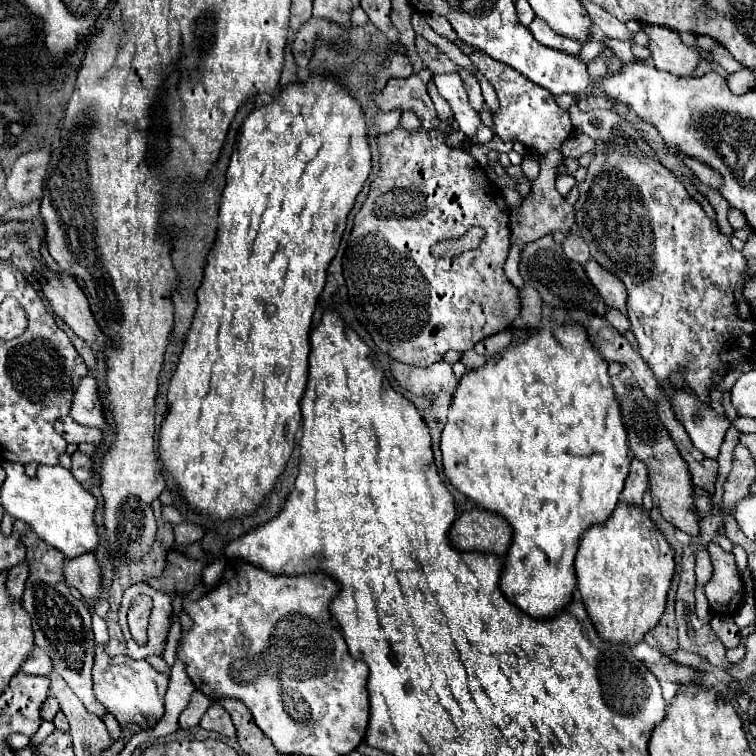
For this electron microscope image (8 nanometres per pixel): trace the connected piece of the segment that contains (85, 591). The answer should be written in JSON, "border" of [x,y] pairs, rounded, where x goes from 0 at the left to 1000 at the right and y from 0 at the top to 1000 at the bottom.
{"border":[[[116,730],[116,733],[106,733],[101,738],[87,738],[85,741],[85,770],[95,778],[103,778],[114,794],[130,791],[132,788],[132,751],[130,751],[124,733]]]}

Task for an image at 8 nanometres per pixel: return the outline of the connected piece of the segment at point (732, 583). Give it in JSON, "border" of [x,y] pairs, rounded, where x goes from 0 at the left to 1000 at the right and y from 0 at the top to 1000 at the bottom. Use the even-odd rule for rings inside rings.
{"border":[[[939,720],[939,738],[944,749],[944,759],[939,770],[934,772],[934,791],[939,802],[955,804],[958,810],[944,810],[944,812],[974,812],[971,807],[981,796],[981,767],[974,754],[971,733],[958,730],[950,720]]]}

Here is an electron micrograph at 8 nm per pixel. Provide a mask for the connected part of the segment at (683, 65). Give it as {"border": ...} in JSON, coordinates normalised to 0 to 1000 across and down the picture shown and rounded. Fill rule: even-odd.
{"border":[[[852,32],[852,42],[862,53],[857,66],[862,69],[862,79],[870,93],[878,93],[878,95],[886,95],[902,103],[918,101],[918,93],[931,79],[921,63],[902,58],[894,42],[876,37],[876,34]]]}

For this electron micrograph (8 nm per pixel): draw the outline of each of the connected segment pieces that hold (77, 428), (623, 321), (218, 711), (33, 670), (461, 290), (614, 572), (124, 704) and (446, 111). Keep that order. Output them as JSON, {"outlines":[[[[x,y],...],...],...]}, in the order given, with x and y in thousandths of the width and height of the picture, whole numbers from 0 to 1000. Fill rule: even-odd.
{"outlines":[[[[93,550],[74,558],[74,571],[79,577],[85,577],[85,582],[90,587],[108,587],[108,585],[132,587],[132,582],[135,582],[135,569],[122,566],[122,563],[108,563],[108,561],[98,558]]],[[[804,409],[799,421],[821,442],[825,442],[833,433],[831,419],[815,409]]],[[[286,929],[272,939],[272,944],[267,947],[267,958],[265,958],[270,966],[283,966],[283,968],[291,968],[302,976],[310,976],[312,974],[312,966],[310,966],[310,958],[307,958],[307,950],[304,944],[288,934]]],[[[45,857],[26,881],[26,889],[42,892],[42,894],[61,894],[69,886],[71,886],[69,873],[63,870],[63,865],[56,857]]],[[[529,164],[513,175],[513,177],[505,177],[500,180],[500,196],[503,196],[503,228],[497,230],[497,235],[492,238],[492,249],[489,249],[489,257],[481,267],[481,272],[476,275],[476,280],[471,283],[468,288],[468,304],[463,310],[463,317],[460,317],[460,325],[458,325],[458,333],[455,333],[455,347],[452,347],[452,354],[455,354],[455,368],[458,368],[458,378],[460,378],[460,394],[463,394],[463,402],[466,407],[471,410],[471,418],[474,423],[481,429],[481,434],[489,439],[489,444],[495,447],[497,458],[516,468],[516,474],[521,474],[524,479],[532,479],[532,481],[542,481],[542,484],[571,484],[574,479],[582,479],[585,471],[593,466],[593,463],[624,463],[630,452],[667,437],[669,431],[677,429],[677,423],[683,421],[683,415],[688,413],[688,392],[685,392],[685,381],[680,381],[675,376],[675,370],[667,365],[667,347],[669,347],[669,339],[672,339],[672,328],[675,328],[675,302],[672,302],[672,294],[675,294],[675,275],[661,254],[661,249],[656,251],[656,243],[643,233],[643,228],[635,222],[635,217],[624,209],[624,204],[614,196],[598,196],[590,190],[590,180],[582,175],[582,172],[561,172],[561,169],[553,169],[553,172],[534,172]],[[624,299],[635,299],[643,304],[635,325],[630,331],[619,331],[619,333],[611,333],[608,341],[603,341],[603,347],[585,347],[582,341],[574,341],[569,336],[569,328],[571,323],[577,323],[579,317],[587,317],[587,315],[608,315],[616,310],[619,302]]],[[[817,664],[802,690],[772,704],[762,733],[762,762],[794,844],[839,854],[876,817],[892,762],[892,728],[849,669]]],[[[127,852],[124,860],[124,921],[127,926],[159,955],[183,955],[190,960],[201,960],[217,944],[217,918],[222,910],[222,897],[204,886],[193,873],[175,873],[164,868],[146,870],[138,852]]],[[[566,111],[566,124],[569,124],[569,130],[571,130],[571,135],[574,135],[574,143],[577,143],[577,148],[579,148],[579,153],[582,153],[582,159],[587,159],[587,161],[593,161],[593,164],[598,164],[601,161],[601,153],[598,153],[598,143],[595,143],[595,138],[579,124],[579,116],[577,116],[577,111]]]]}

